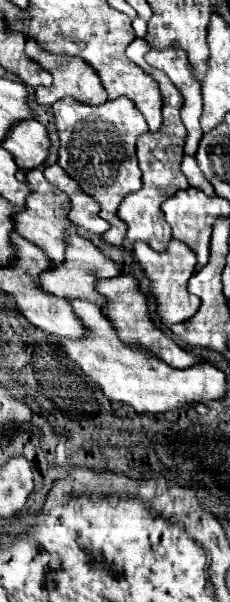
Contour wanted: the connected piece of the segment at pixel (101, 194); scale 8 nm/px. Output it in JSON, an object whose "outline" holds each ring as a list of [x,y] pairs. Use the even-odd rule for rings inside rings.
{"outline":[[[121,96],[115,100],[107,100],[99,106],[87,106],[79,104],[77,100],[59,100],[55,106],[55,120],[57,130],[61,138],[59,148],[59,166],[65,168],[65,172],[75,178],[83,192],[93,196],[101,204],[101,218],[105,218],[111,228],[103,234],[103,238],[109,244],[121,246],[125,238],[127,226],[117,216],[117,208],[121,200],[141,188],[141,170],[137,166],[135,156],[135,142],[139,134],[147,132],[147,122],[143,120],[143,114],[135,104]],[[77,126],[77,128],[75,128]]]}

